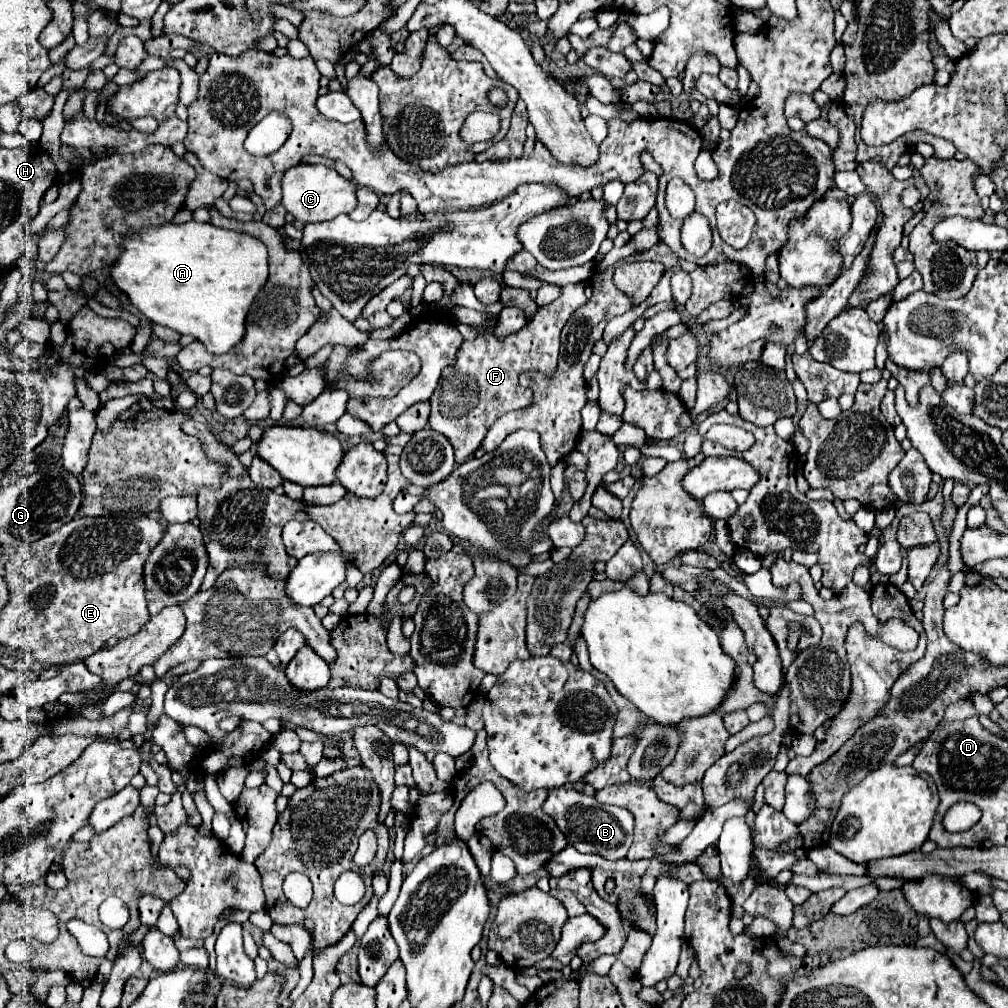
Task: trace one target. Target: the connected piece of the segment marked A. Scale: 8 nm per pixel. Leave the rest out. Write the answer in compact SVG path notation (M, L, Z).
M184 222L184 224L166 224L164 228L152 228L152 232L144 232L144 236L132 236L132 240L128 240L128 244L124 244L124 252L120 254L120 258L114 262L112 270L110 270L116 286L126 292L130 296L130 302L144 314L146 320L168 326L180 334L188 334L192 338L196 338L198 342L204 344L206 352L218 356L218 354L226 354L230 352L236 344L240 344L246 336L246 316L256 300L256 294L260 292L260 288L266 284L268 280L268 254L266 254L266 246L260 244L260 240L256 240L254 236L246 234L246 232L236 232L236 230L224 230L224 228L216 228L208 222Z

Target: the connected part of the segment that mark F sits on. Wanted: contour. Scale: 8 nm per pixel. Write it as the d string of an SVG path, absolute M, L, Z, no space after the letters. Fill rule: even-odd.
M588 282L562 286L560 296L548 304L538 308L534 318L516 334L508 336L508 340L496 340L492 332L480 332L474 342L464 342L458 352L458 362L452 368L444 370L440 378L440 388L430 398L432 416L428 420L430 428L444 434L456 452L456 464L466 462L482 444L488 428L504 414L512 410L520 410L532 404L534 392L530 388L520 386L522 372L542 372L544 376L554 376L558 364L558 338L562 326L568 322L570 314L586 304L584 288Z

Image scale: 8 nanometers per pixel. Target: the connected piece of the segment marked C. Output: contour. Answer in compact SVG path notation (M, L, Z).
M298 164L286 170L282 178L282 204L298 222L324 222L356 210L358 186L324 164Z

